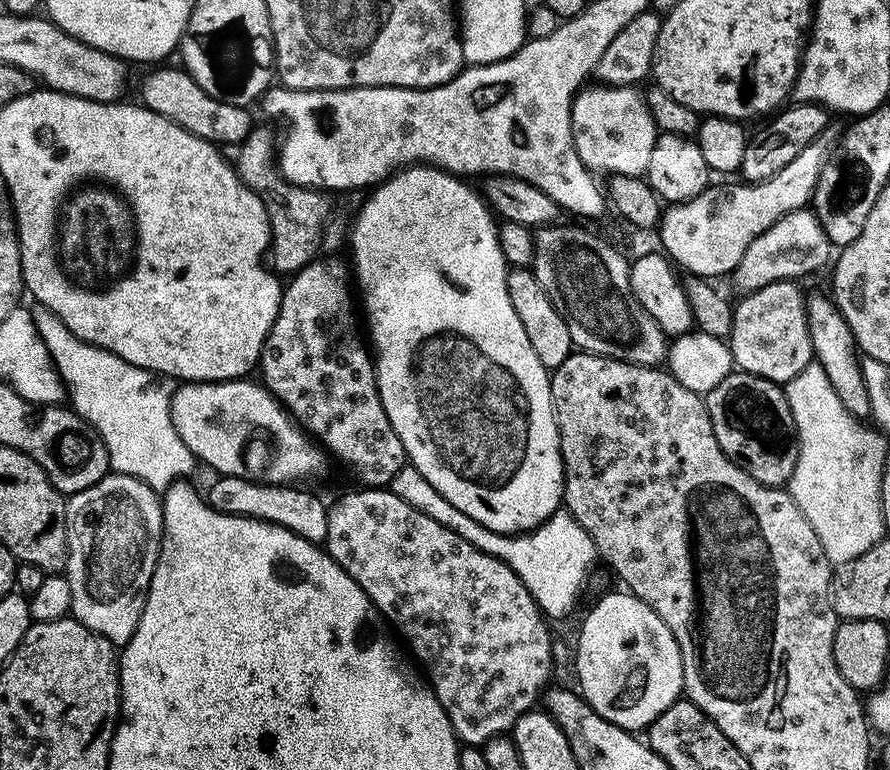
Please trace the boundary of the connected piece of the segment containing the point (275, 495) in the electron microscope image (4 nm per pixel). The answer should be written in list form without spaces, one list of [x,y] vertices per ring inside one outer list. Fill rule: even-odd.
[[[217,475],[215,479],[216,481],[209,486],[208,492],[206,491],[208,505],[214,510],[218,510],[222,514],[249,516],[255,520],[265,520],[298,534],[298,538],[306,538],[306,542],[324,544],[329,505],[326,500],[324,504],[322,497],[307,492],[304,486],[258,484],[255,480],[247,480],[237,476]]]

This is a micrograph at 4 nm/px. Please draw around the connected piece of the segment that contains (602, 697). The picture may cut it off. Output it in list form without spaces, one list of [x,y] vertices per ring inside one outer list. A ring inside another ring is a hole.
[[[627,590],[608,592],[596,604],[596,624],[588,624],[580,632],[580,685],[588,704],[601,716],[614,722],[619,728],[644,730],[676,700],[684,691],[684,671],[682,654],[674,634],[654,614],[646,602],[639,600]]]

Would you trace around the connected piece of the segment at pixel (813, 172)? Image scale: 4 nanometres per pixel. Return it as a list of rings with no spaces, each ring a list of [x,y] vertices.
[[[821,138],[806,146],[794,162],[782,166],[782,170],[768,180],[740,184],[713,183],[698,198],[665,207],[658,225],[659,247],[681,269],[684,267],[685,273],[693,276],[714,278],[712,276],[735,273],[738,262],[742,262],[746,254],[746,246],[750,246],[758,234],[770,230],[770,226],[786,214],[809,207],[830,152],[826,141]]]

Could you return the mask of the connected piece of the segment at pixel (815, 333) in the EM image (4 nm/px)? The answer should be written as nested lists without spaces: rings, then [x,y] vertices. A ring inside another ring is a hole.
[[[816,292],[807,297],[808,325],[810,326],[810,338],[812,339],[812,355],[815,363],[826,370],[826,378],[830,378],[830,386],[834,386],[834,394],[842,401],[842,406],[856,420],[867,421],[872,414],[870,406],[870,394],[866,390],[864,375],[860,369],[862,363],[861,353],[856,347],[856,341],[852,339],[850,326],[844,321],[844,315],[836,310],[831,295]]]

